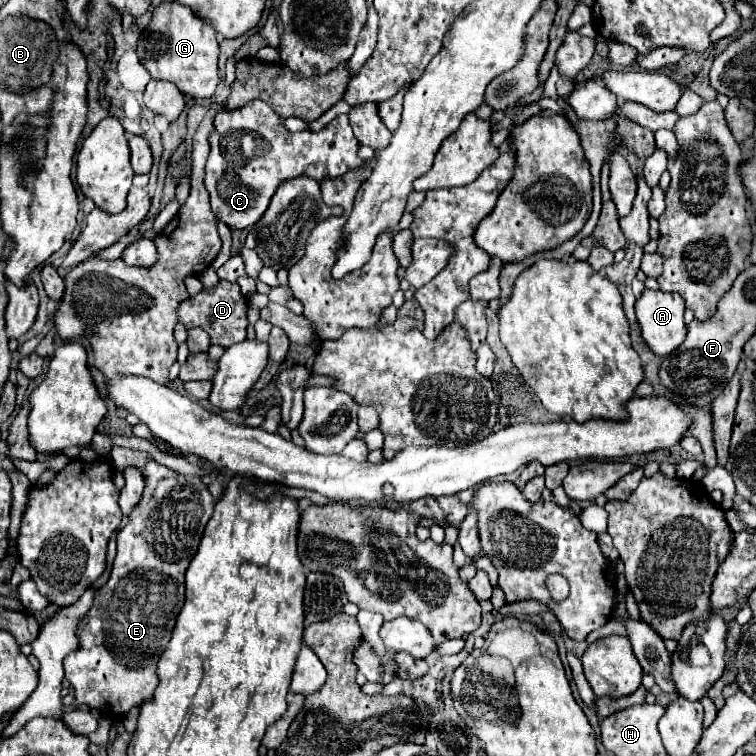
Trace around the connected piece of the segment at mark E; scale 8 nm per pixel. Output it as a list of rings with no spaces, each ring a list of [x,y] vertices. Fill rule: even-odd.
[[[150,460],[142,476],[146,480],[142,500],[136,504],[134,512],[128,516],[128,526],[118,532],[118,552],[112,564],[108,582],[96,592],[94,606],[86,614],[82,626],[78,628],[78,650],[70,652],[64,660],[64,672],[70,684],[76,688],[76,702],[88,704],[90,708],[104,708],[114,716],[126,714],[130,708],[140,706],[144,700],[152,698],[152,692],[158,684],[156,664],[160,652],[170,640],[170,632],[176,624],[176,616],[184,606],[184,572],[198,550],[200,538],[208,520],[212,518],[214,500],[206,488],[206,494],[170,494],[158,490],[176,488],[178,478],[172,480],[172,470]],[[148,576],[168,576],[170,580],[144,580]]]

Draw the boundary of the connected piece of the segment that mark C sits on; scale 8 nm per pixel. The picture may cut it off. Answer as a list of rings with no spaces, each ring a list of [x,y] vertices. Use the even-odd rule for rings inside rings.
[[[252,100],[244,108],[220,110],[214,118],[216,132],[210,136],[210,156],[204,168],[204,184],[210,192],[212,212],[234,230],[254,226],[266,212],[280,182],[308,176],[314,180],[340,178],[348,170],[358,170],[358,144],[348,124],[348,116],[336,116],[320,132],[288,132],[284,120],[262,100]]]

